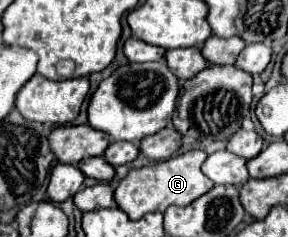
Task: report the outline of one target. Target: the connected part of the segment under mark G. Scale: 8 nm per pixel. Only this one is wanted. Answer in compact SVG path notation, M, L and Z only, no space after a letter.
M186 151L178 157L170 157L166 161L142 167L142 169L132 169L116 187L114 199L118 207L130 217L130 219L140 219L146 213L152 211L166 211L168 205L190 205L194 199L204 195L214 187L214 183L202 173L202 163L208 155L204 151Z

